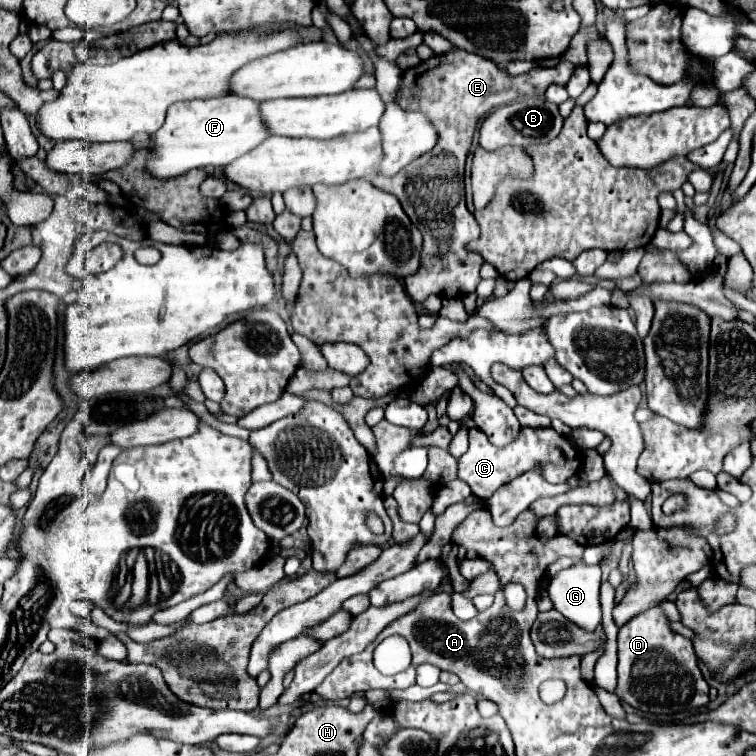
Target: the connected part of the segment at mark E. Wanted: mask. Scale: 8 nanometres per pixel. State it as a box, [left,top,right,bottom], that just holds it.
[370,49,574,303]

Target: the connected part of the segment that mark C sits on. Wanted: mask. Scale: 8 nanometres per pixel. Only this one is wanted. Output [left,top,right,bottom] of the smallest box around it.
[458,429,580,499]

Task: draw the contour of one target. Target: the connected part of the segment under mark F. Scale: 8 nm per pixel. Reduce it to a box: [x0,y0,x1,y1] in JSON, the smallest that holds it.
[148,95,268,179]

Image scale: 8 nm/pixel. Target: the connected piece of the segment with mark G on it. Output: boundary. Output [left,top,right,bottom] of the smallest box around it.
[548,563,602,631]

